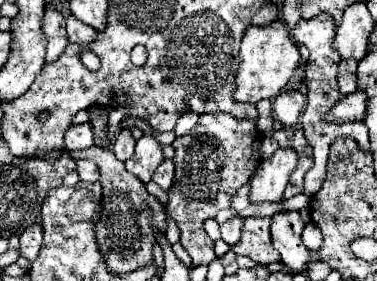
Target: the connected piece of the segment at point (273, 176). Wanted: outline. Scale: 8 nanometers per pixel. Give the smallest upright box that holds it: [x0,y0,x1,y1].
[251,147,297,203]

